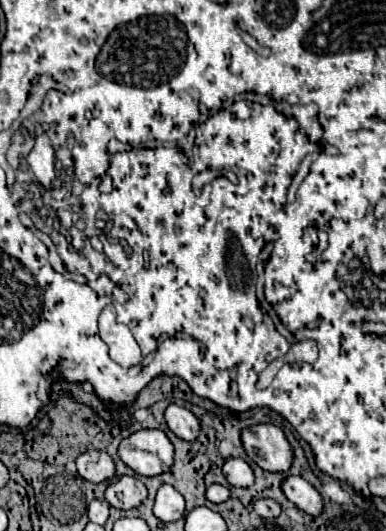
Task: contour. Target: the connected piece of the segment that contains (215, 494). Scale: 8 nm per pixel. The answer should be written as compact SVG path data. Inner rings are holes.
M211 484L211 486L207 486L207 490L205 490L205 498L207 498L209 502L215 502L215 504L225 502L225 500L229 498L229 488L225 488L225 486L221 486L221 484Z

